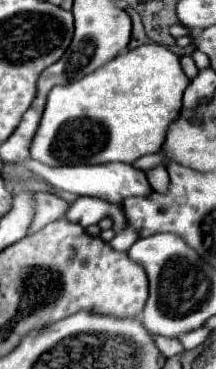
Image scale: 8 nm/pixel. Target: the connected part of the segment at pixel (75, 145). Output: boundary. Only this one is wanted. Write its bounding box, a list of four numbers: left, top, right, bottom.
[29,44,189,166]

